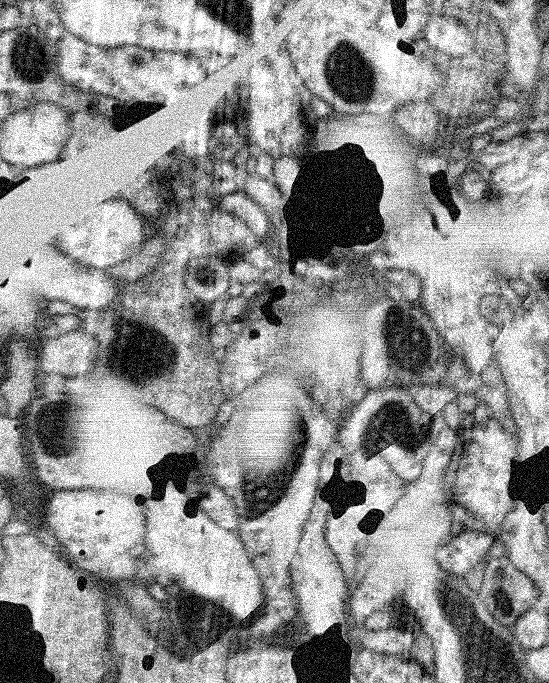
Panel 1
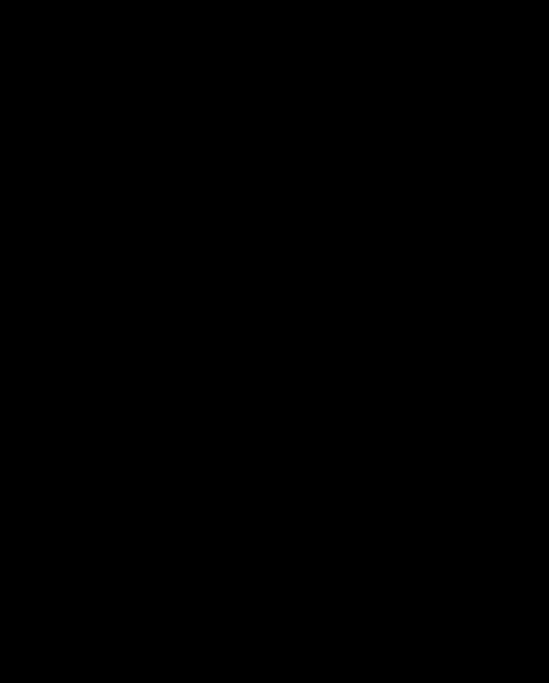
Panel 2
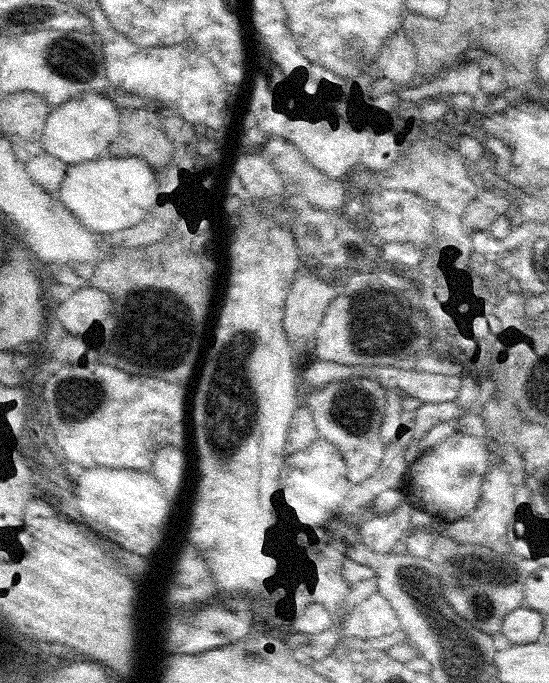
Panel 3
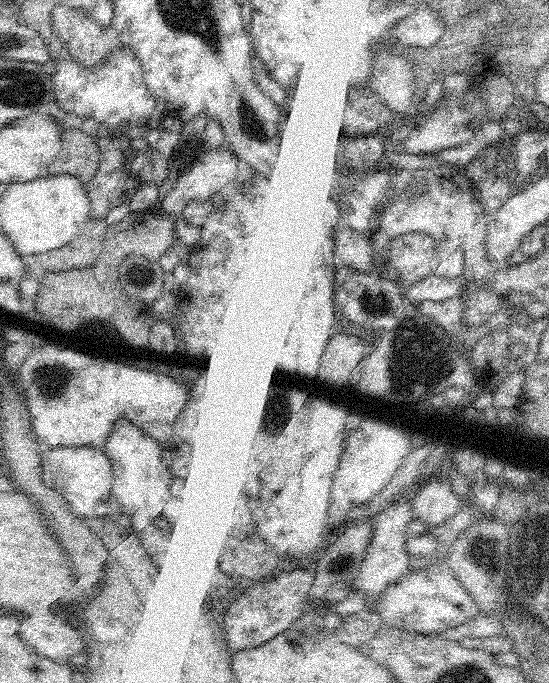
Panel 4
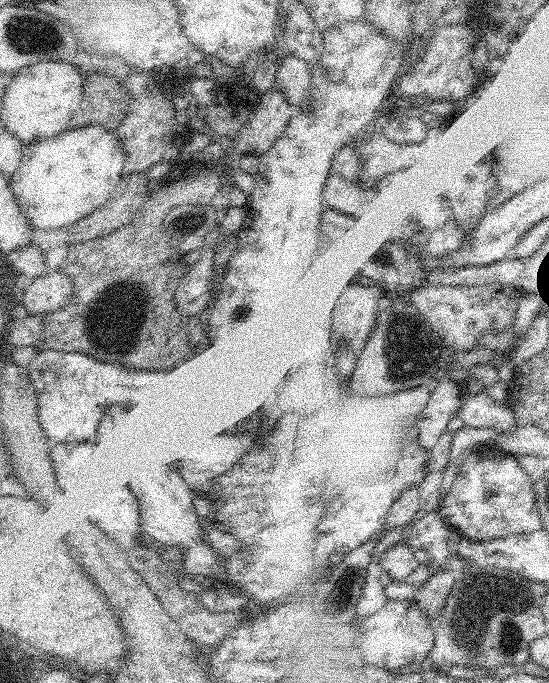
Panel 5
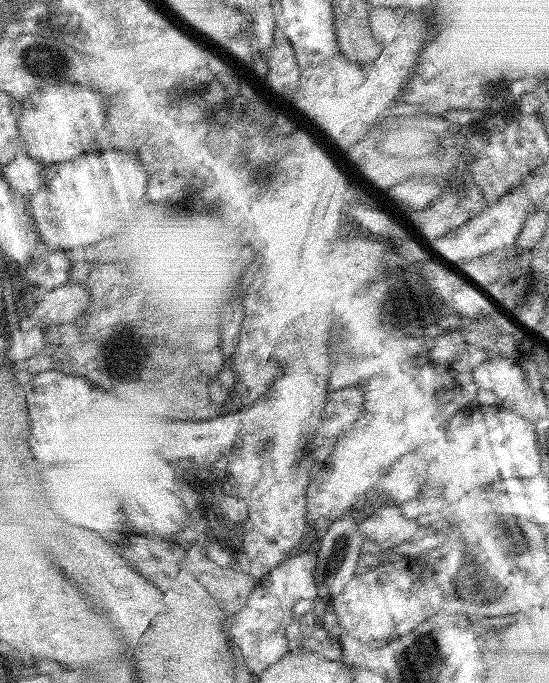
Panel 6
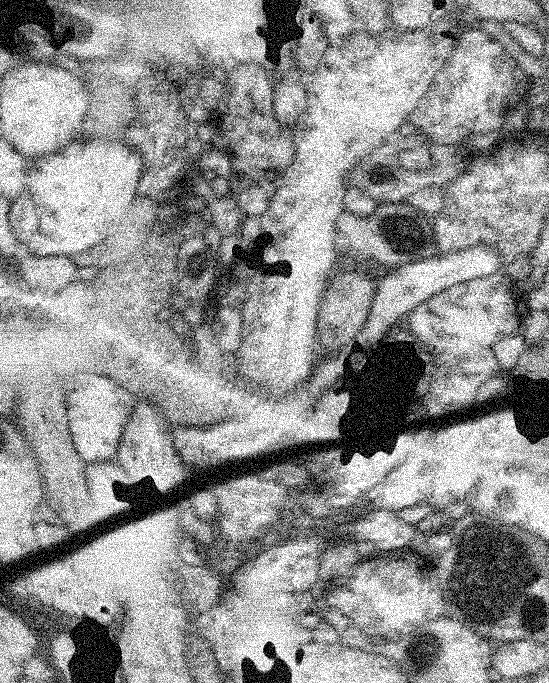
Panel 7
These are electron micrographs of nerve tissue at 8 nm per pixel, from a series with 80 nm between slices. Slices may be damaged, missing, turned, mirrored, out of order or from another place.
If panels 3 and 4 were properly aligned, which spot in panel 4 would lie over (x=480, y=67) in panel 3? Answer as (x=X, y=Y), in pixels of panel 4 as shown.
(x=485, y=89)

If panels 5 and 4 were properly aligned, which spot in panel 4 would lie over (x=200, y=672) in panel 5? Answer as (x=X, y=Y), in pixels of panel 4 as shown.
(x=211, y=626)

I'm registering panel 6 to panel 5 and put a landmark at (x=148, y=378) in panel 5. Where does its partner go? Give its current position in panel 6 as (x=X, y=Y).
(x=168, y=425)

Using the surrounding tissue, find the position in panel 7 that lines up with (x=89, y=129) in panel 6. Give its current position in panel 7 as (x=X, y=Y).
(x=71, y=121)

